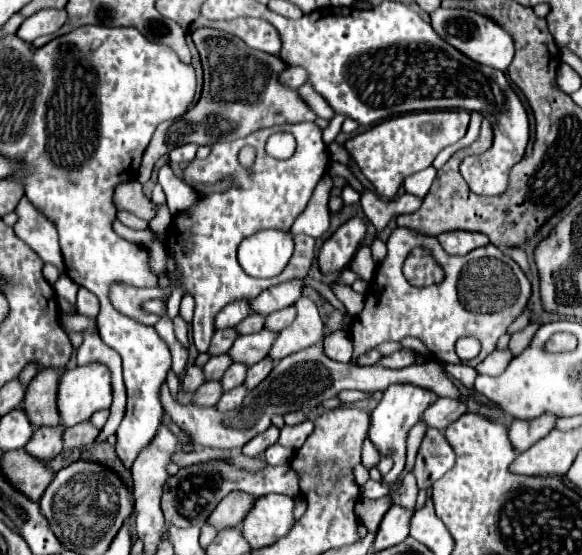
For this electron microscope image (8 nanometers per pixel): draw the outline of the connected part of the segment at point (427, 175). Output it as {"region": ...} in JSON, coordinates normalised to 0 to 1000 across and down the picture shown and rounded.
{"region":[[[732,301],[729,308],[698,319],[694,323],[694,337],[698,337],[701,348],[708,348],[715,355],[729,355],[735,348],[746,319],[749,319],[749,305],[746,301]]]}

